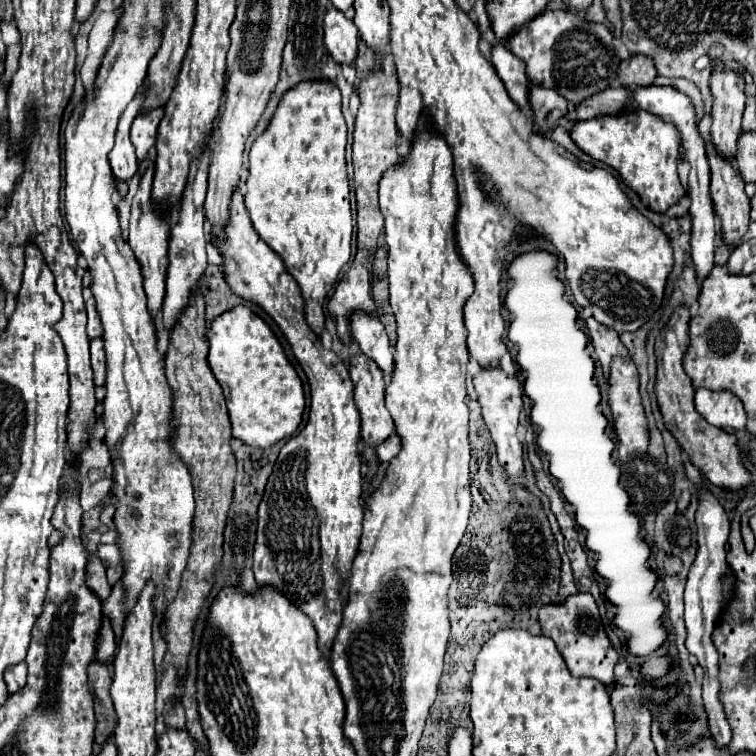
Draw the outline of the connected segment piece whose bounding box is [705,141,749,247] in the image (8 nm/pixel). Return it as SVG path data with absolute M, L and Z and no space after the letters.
M707 141L705 147L711 165L711 197L715 211L721 217L721 229L727 245L735 247L747 233L749 225L749 197L743 191L745 183L731 161L721 161L721 157L713 153L711 141Z

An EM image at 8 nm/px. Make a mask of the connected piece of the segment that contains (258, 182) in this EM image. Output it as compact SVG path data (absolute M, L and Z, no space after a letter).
M301 81L283 95L269 127L259 135L249 151L249 177L245 193L245 209L251 217L257 235L283 259L287 271L301 287L305 299L305 319L309 327L321 337L325 329L323 305L331 287L339 281L343 265L351 257L351 207L349 183L345 163L347 127L341 113L341 93L333 83Z

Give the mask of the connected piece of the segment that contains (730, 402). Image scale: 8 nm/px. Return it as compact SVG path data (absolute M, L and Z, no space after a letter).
M701 387L695 391L695 409L715 427L745 429L747 413L743 403L731 391L711 391Z

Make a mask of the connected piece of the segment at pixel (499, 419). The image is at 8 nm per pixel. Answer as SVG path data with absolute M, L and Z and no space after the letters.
M495 365L495 367L479 369L473 375L473 385L475 385L475 391L479 395L479 403L483 407L483 419L485 419L485 423L491 431L491 437L497 445L499 463L509 473L509 483L523 485L523 479L517 473L517 465L523 465L523 447L521 447L521 441L517 437L519 413L521 413L521 407L523 407L523 389L521 389L519 379L507 375L499 365Z

